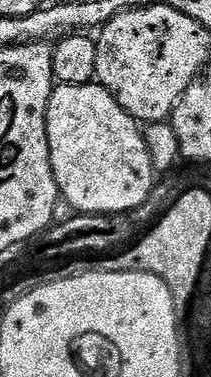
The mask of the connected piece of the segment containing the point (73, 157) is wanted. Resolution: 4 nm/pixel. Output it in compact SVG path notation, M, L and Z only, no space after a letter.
M99 83L83 86L57 84L47 106L47 142L51 170L55 174L59 196L66 199L77 214L136 213L155 187L155 171L142 125L134 120L113 95Z

